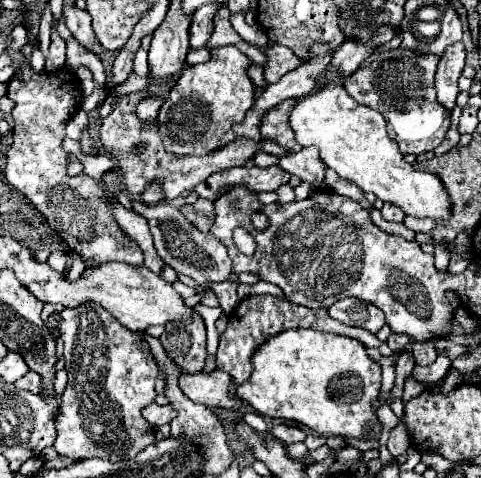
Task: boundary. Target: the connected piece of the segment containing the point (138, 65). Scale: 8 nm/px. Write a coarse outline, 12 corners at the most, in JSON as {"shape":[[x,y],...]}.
{"shape":[[140,48],[134,54],[132,72],[138,76],[148,74],[146,50]]}

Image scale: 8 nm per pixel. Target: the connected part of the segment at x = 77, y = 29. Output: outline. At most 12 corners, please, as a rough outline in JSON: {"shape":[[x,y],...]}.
{"shape":[[62,6],[62,20],[86,48],[98,44],[86,10]]}

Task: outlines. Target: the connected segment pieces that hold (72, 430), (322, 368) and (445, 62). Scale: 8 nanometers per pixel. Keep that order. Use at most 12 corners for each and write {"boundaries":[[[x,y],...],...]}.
{"boundaries":[[[102,306],[64,308],[60,456],[128,460],[158,368]],[[286,330],[236,388],[316,434],[378,440],[380,364],[348,336]],[[464,44],[446,48],[436,70],[438,102],[452,112]]]}

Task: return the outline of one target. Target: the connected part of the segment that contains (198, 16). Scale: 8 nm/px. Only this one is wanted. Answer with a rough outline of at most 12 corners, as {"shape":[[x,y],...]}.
{"shape":[[220,4],[200,6],[190,24],[190,48],[202,48]]}

